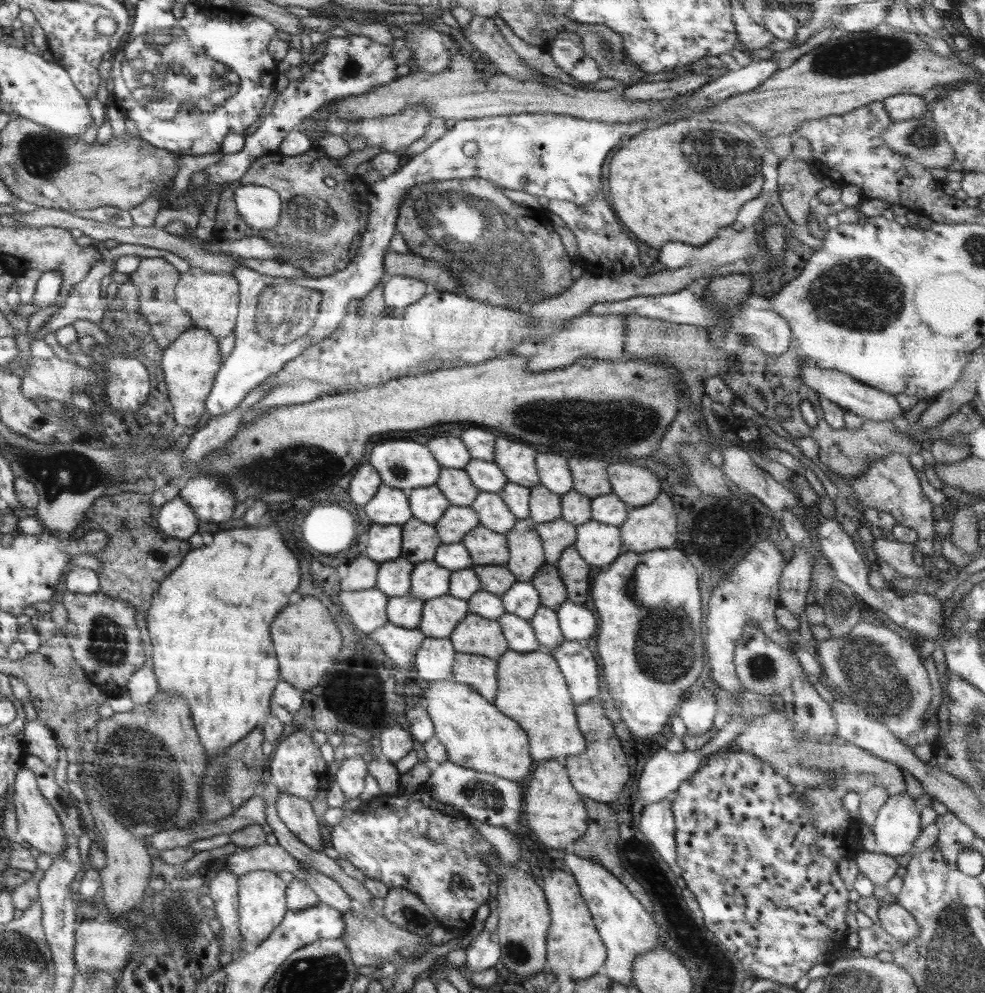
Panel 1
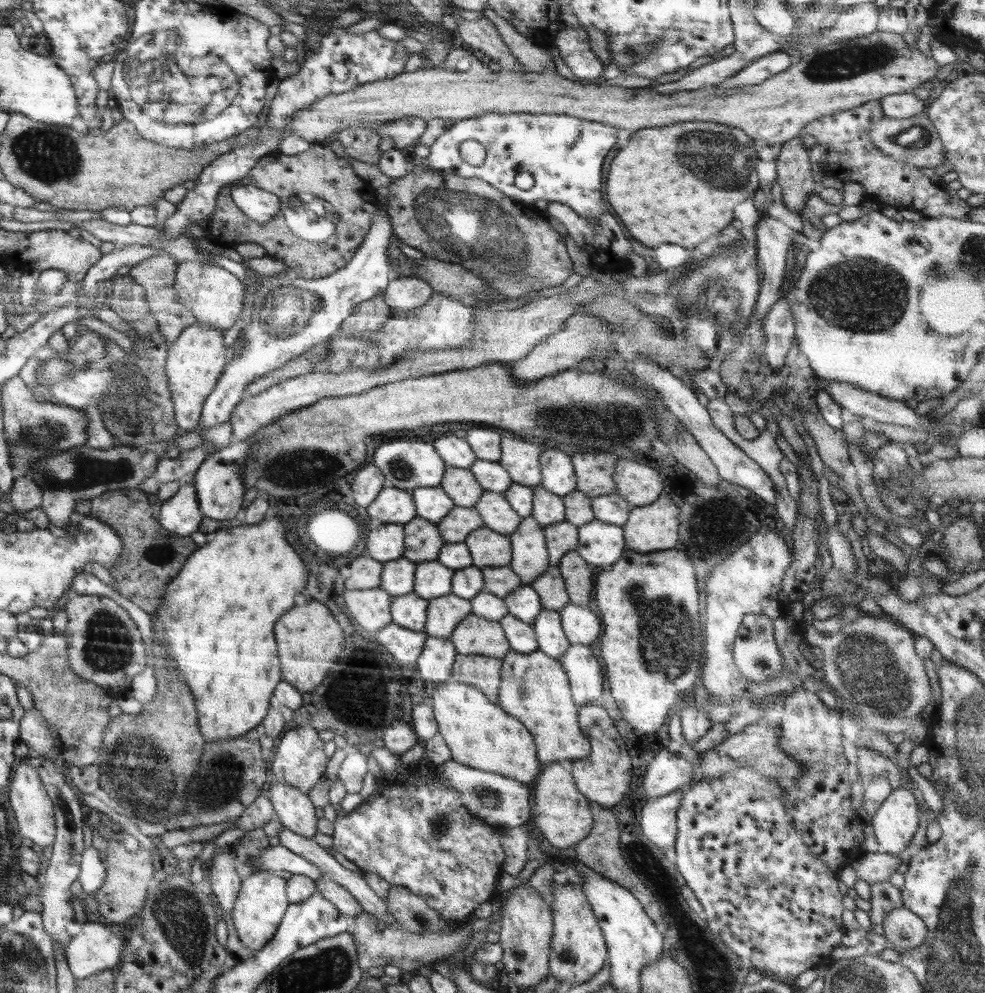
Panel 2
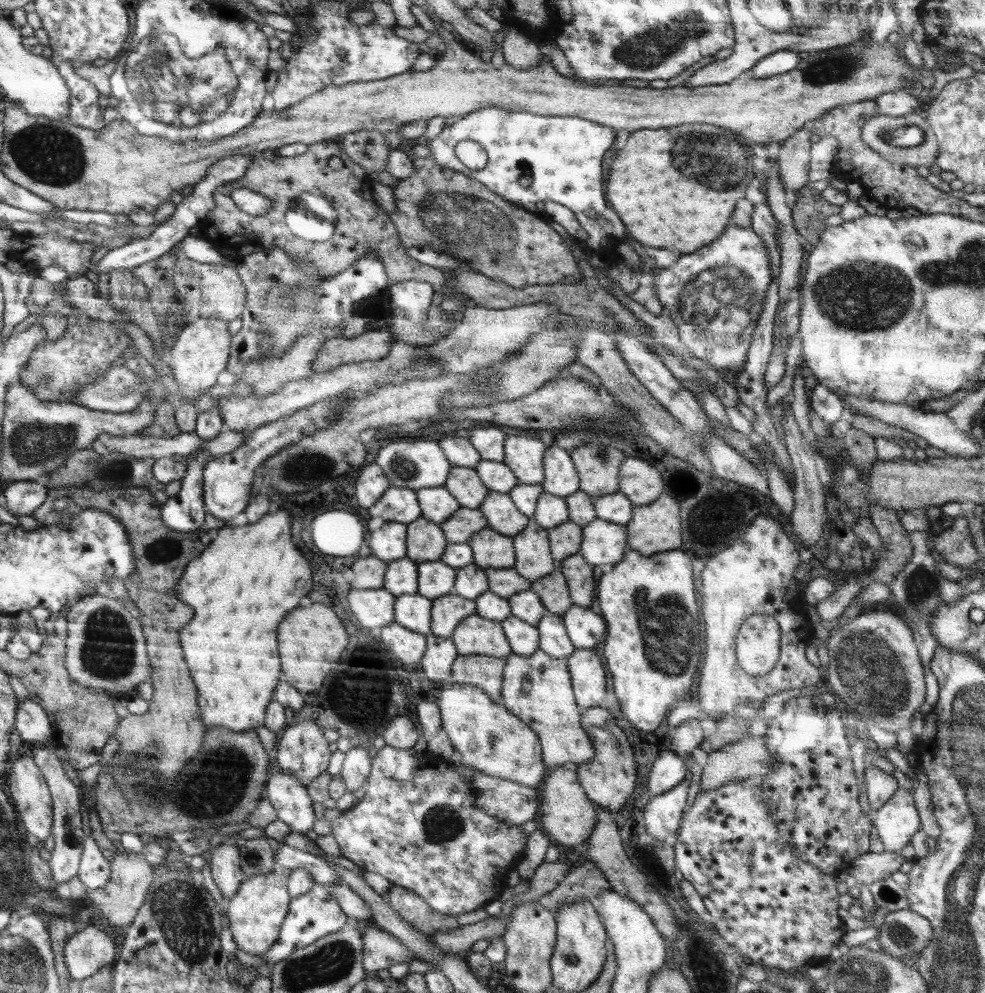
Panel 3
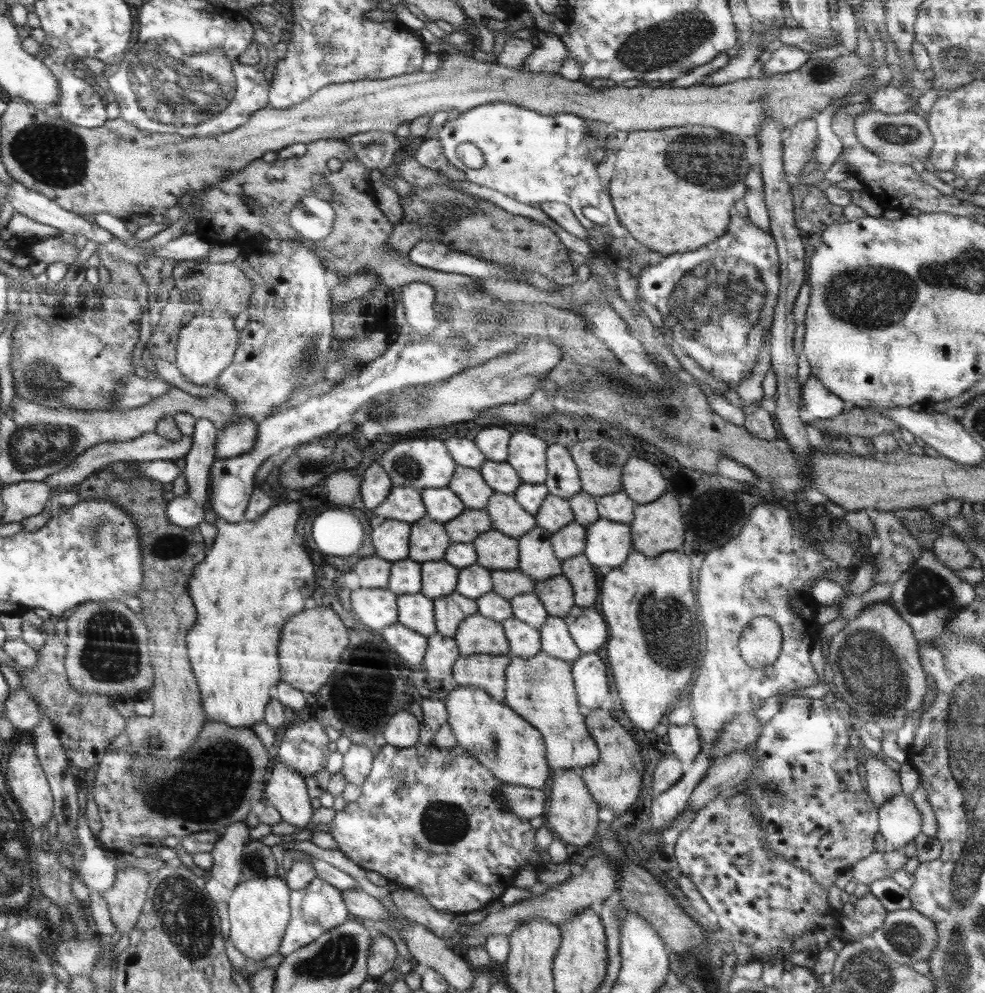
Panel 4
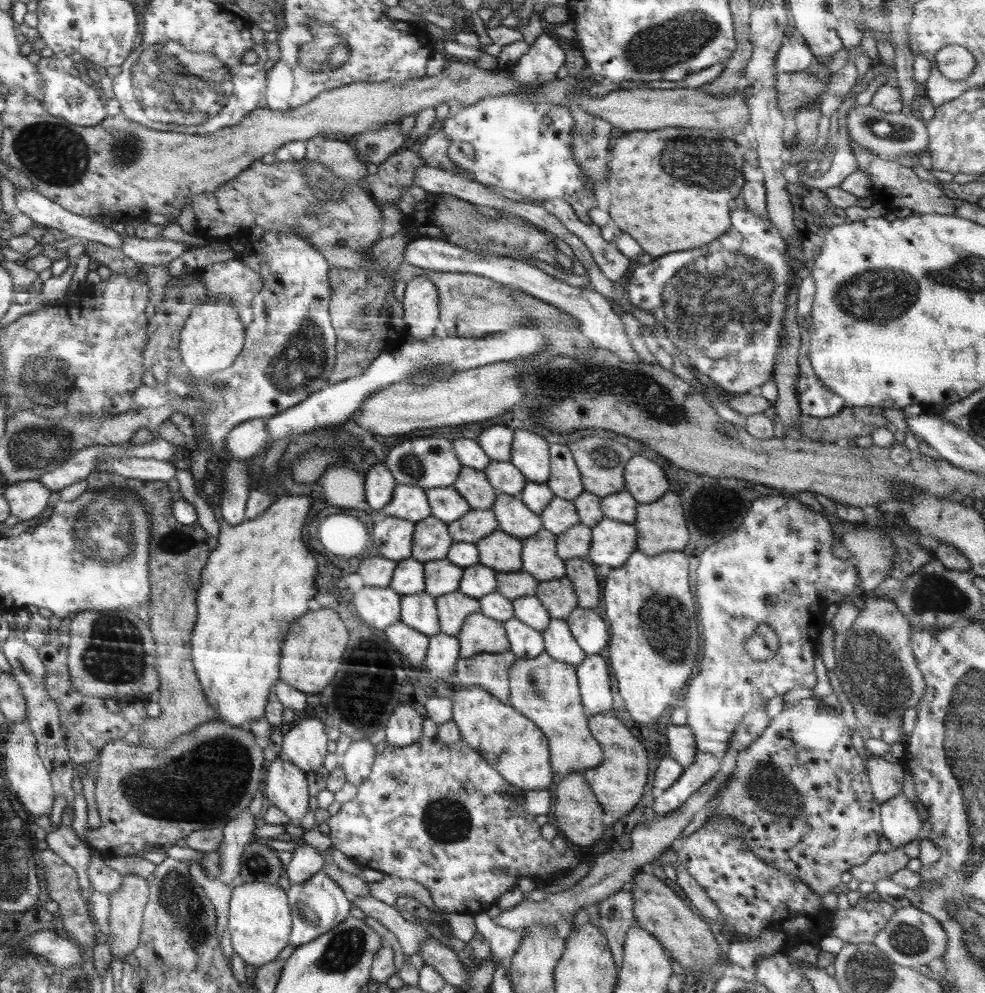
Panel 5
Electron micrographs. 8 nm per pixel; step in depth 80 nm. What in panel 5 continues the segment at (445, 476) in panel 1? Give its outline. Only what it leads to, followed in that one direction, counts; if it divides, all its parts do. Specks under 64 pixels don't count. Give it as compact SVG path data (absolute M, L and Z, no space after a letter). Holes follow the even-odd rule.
M466 466L461 469L453 486L472 509L491 509L498 495L498 490L488 482L484 471Z

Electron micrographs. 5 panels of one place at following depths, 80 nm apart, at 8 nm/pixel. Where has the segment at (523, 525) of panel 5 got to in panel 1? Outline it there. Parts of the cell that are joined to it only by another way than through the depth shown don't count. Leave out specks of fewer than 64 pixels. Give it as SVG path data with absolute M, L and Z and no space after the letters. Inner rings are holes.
M480 491L470 507L474 509L482 525L500 534L508 532L517 521L500 492Z

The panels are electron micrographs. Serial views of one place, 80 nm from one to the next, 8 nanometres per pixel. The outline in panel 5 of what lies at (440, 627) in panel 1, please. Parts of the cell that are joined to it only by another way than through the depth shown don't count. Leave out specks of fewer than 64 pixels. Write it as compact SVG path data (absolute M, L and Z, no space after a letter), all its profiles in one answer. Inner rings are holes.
M454 591L436 598L437 614L440 616L441 632L457 636L466 618L481 612L479 599L460 591Z

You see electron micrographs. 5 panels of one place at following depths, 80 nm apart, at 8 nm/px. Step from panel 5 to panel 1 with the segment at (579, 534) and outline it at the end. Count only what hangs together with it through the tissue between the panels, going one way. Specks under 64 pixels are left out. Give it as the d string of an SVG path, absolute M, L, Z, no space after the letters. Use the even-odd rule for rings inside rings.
M562 518L537 524L536 530L543 544L545 562L555 566L560 555L573 546L577 537L576 527Z

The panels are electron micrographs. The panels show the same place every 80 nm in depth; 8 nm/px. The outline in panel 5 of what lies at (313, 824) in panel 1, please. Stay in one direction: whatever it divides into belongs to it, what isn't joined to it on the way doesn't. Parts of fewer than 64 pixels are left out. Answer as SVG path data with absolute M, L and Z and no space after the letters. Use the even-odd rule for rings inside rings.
M272 755L268 763L263 794L295 823L300 822L310 808L306 774L301 767L280 756Z

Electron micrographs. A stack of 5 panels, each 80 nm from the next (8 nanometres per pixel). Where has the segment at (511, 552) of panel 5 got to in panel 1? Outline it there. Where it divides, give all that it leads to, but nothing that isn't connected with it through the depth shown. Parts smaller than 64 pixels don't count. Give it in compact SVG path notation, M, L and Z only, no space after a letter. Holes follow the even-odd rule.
M482 524L467 532L461 543L468 549L474 565L504 565L508 562L507 536Z

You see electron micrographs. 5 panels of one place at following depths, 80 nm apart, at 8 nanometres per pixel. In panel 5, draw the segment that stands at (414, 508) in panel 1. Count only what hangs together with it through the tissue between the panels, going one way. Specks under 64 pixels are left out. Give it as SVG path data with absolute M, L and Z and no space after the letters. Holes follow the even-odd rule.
M452 487L425 489L431 508L431 515L442 522L454 522L462 518L471 506L462 495Z

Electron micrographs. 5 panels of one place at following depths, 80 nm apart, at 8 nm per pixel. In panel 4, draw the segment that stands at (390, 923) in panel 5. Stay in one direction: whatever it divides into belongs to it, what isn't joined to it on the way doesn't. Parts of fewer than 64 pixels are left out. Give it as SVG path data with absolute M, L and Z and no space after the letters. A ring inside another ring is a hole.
M362 889L342 890L342 896L348 906L349 913L353 914L356 919L363 920L380 920L387 922L389 911L383 903L380 903L377 898L366 894Z

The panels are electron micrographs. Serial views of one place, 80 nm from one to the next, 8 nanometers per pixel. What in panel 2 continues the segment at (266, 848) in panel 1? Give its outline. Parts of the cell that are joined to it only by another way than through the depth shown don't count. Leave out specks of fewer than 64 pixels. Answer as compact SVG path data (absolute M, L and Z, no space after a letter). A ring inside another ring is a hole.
M270 846L260 854L258 861L252 863L254 864L254 871L268 871L275 874L286 871L292 873L292 875L308 876L312 881L324 876L314 864L310 864L308 860L290 852L284 846Z

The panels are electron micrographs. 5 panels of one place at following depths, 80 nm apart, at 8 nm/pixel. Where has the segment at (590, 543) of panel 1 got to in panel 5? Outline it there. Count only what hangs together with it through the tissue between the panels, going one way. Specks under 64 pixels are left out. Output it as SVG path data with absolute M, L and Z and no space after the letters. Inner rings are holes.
M604 517L596 526L591 528L591 545L588 559L595 567L606 565L611 568L622 566L628 557L637 549L637 532L633 523L615 521Z

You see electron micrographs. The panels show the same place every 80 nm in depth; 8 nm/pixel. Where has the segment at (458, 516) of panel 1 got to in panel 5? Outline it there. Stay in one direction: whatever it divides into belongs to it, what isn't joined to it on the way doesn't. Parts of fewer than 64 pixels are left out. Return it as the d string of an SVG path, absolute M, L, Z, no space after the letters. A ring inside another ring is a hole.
M470 509L462 518L449 523L449 533L456 542L478 542L498 530L499 524L492 509Z

